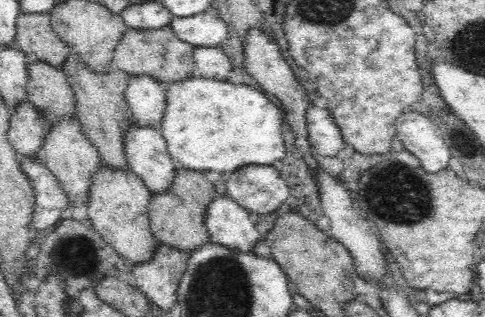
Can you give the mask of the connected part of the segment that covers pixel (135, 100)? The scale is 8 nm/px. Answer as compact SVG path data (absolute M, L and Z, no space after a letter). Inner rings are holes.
M130 76L125 101L131 107L131 118L137 125L160 127L167 107L166 85L153 76Z

